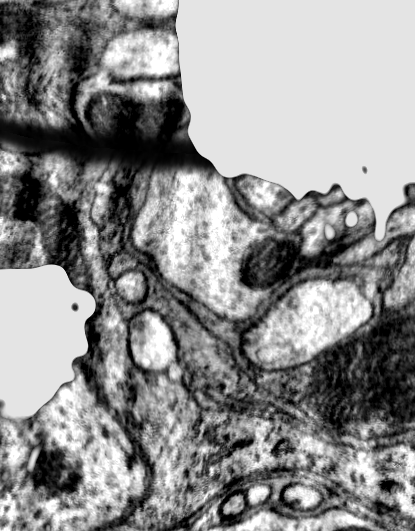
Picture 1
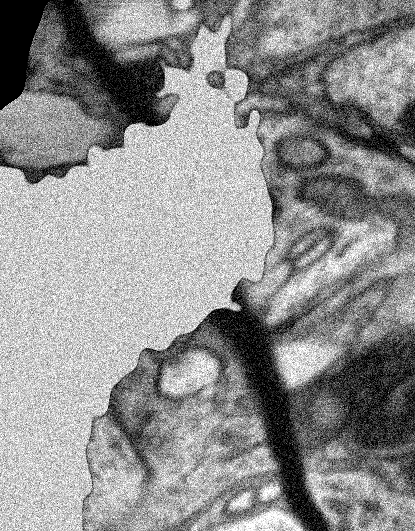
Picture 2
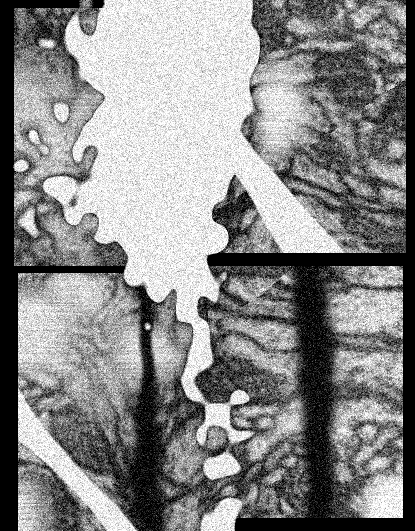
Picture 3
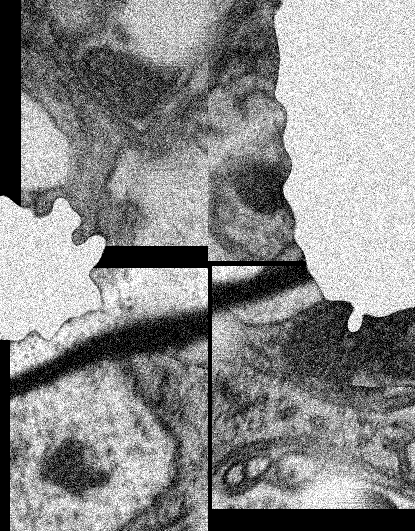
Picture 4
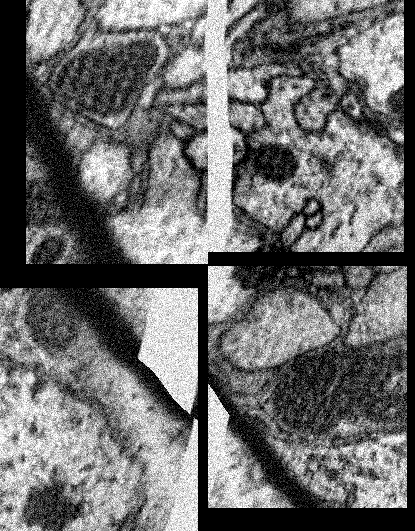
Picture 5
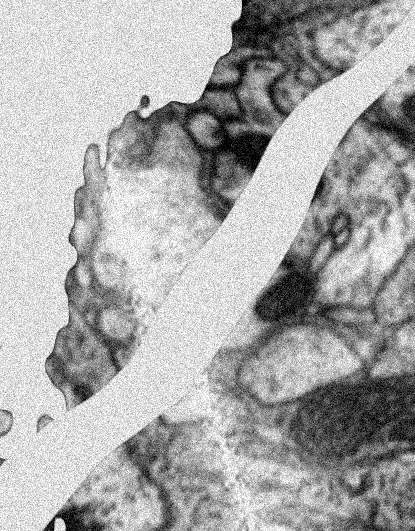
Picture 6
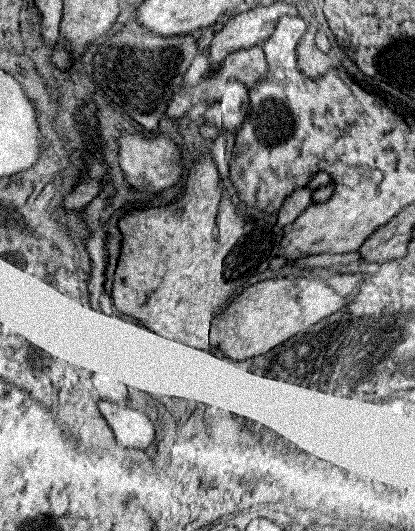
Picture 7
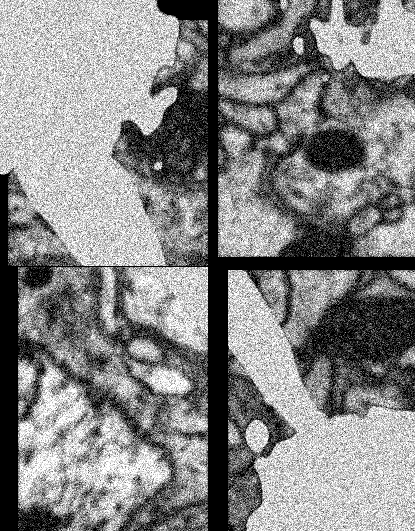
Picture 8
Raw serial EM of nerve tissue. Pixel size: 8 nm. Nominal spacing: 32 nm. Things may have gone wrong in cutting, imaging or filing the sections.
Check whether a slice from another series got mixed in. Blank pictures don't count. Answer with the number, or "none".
3

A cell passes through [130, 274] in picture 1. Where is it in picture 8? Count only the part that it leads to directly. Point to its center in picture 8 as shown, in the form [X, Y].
[146, 350]

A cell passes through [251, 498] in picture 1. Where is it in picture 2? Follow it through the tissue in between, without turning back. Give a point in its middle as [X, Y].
[267, 493]

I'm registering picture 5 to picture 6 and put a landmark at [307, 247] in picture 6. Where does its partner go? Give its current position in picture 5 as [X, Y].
[277, 221]

